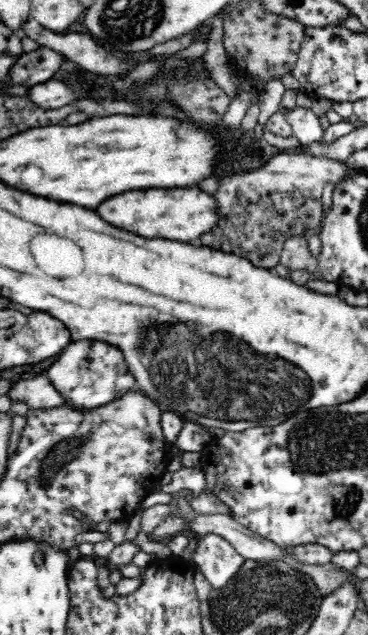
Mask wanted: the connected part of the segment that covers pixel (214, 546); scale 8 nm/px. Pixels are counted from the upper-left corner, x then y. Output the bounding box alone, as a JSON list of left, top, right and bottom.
[192,533,245,589]

